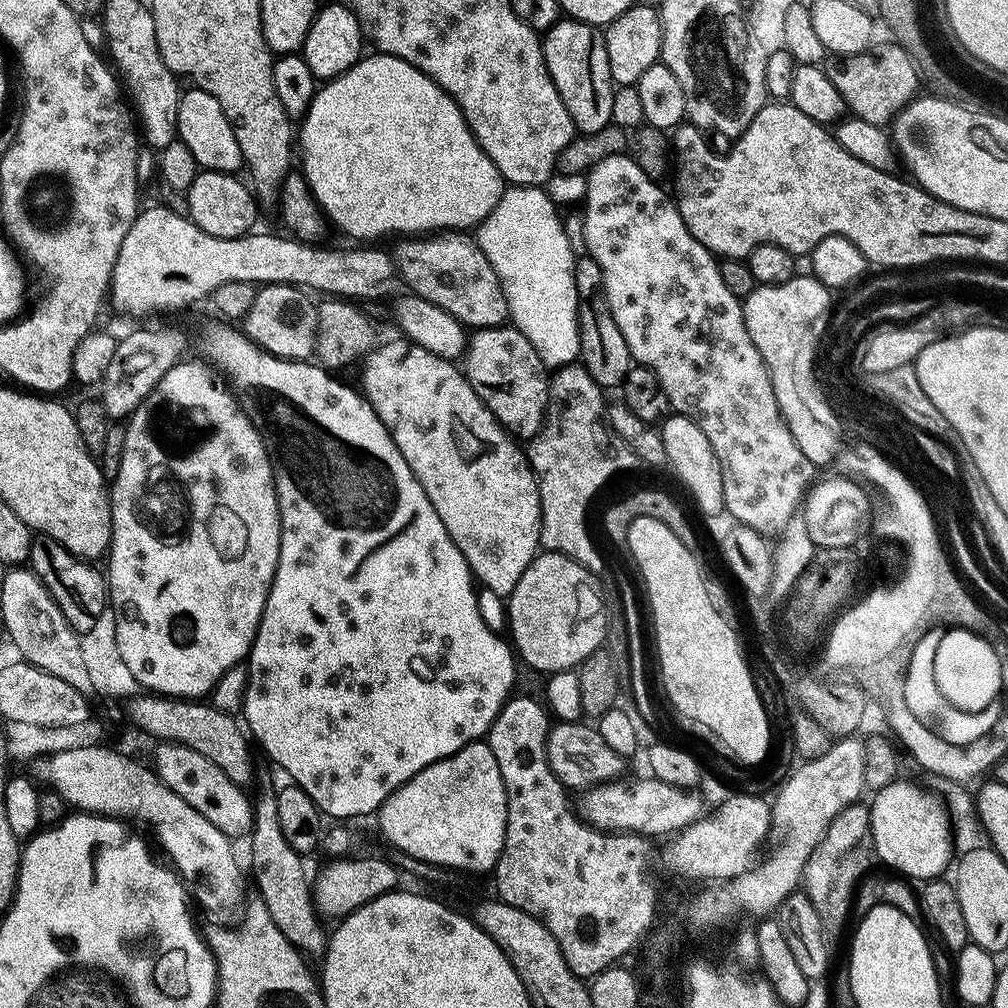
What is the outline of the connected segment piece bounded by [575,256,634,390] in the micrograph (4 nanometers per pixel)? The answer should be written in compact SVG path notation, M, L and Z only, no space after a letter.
M581 257L576 263L575 286L580 298L580 346L584 367L597 385L605 390L621 389L629 371L634 367L626 338L610 312L608 300L603 293L604 279L601 267L592 257Z

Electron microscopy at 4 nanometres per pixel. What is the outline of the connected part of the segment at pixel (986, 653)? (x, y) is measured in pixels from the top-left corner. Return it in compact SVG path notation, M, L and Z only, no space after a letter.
M953 627L943 633L942 642L938 642L934 650L932 678L934 678L934 694L938 694L938 698L954 714L960 712L964 718L978 718L970 714L988 714L982 712L986 704L1002 704L1004 664L1000 661L992 642L965 628Z

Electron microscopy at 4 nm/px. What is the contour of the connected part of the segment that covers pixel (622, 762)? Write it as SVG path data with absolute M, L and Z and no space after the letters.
M584 722L557 723L549 729L547 762L554 776L570 792L587 792L601 785L621 781L625 776L627 759L610 750L599 731Z

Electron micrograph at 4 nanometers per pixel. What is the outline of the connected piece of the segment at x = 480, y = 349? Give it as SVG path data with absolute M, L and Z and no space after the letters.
M514 326L473 331L462 361L462 371L474 394L482 398L490 414L494 414L496 421L513 437L531 442L543 430L552 389L550 369L542 362L538 350L530 346L526 334Z

